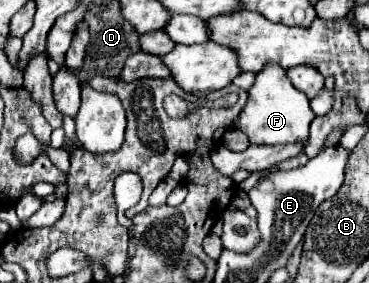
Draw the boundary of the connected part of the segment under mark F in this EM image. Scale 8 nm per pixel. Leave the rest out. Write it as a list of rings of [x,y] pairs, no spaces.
[[[266,65],[264,71],[256,75],[254,87],[248,91],[248,103],[240,111],[238,121],[234,123],[236,129],[248,135],[250,143],[254,145],[280,145],[280,143],[306,143],[310,123],[316,115],[310,109],[310,103],[306,95],[294,85],[290,85],[290,79],[286,71],[280,65]]]

